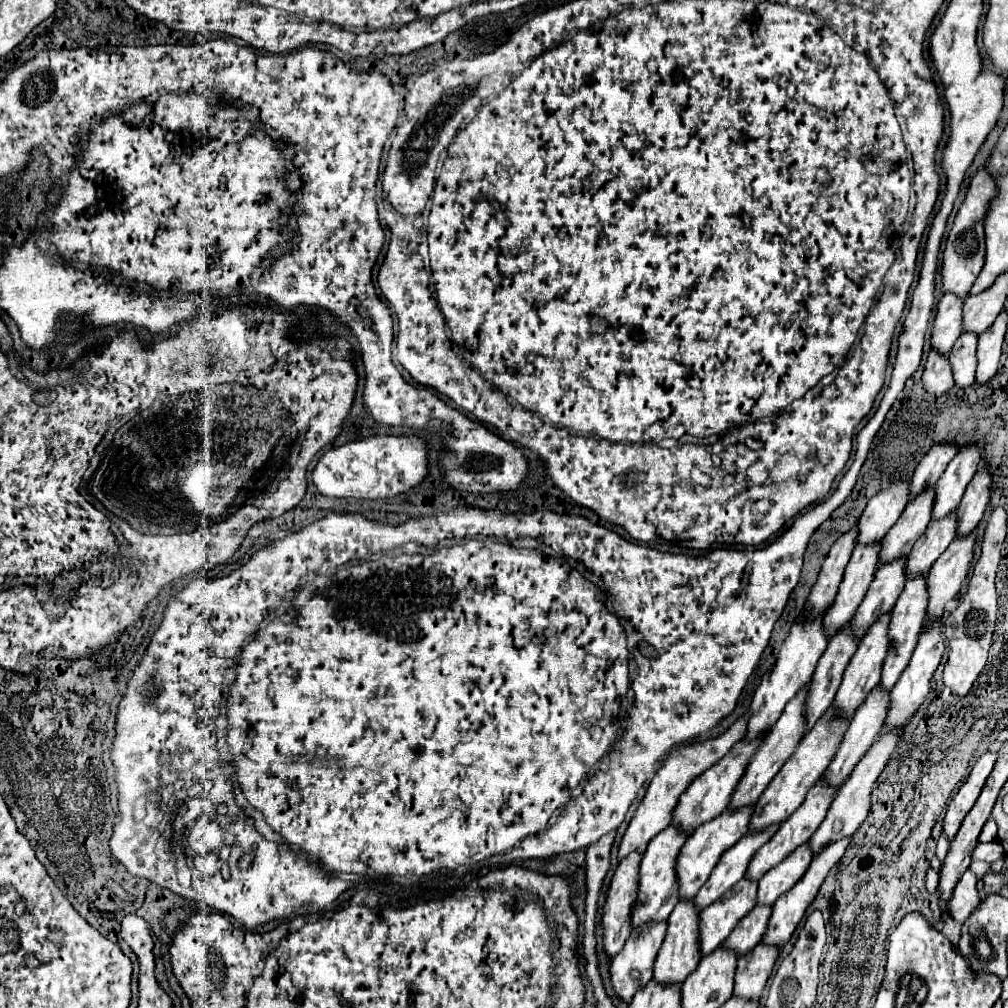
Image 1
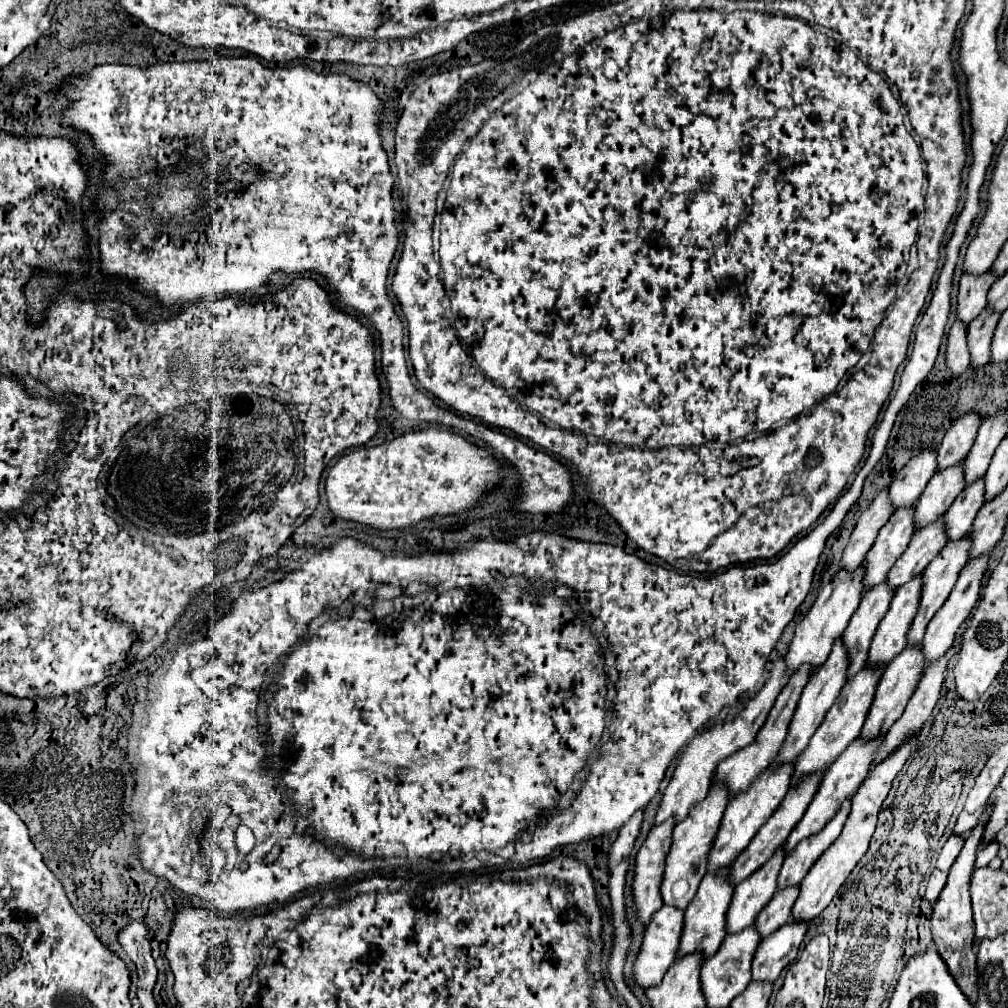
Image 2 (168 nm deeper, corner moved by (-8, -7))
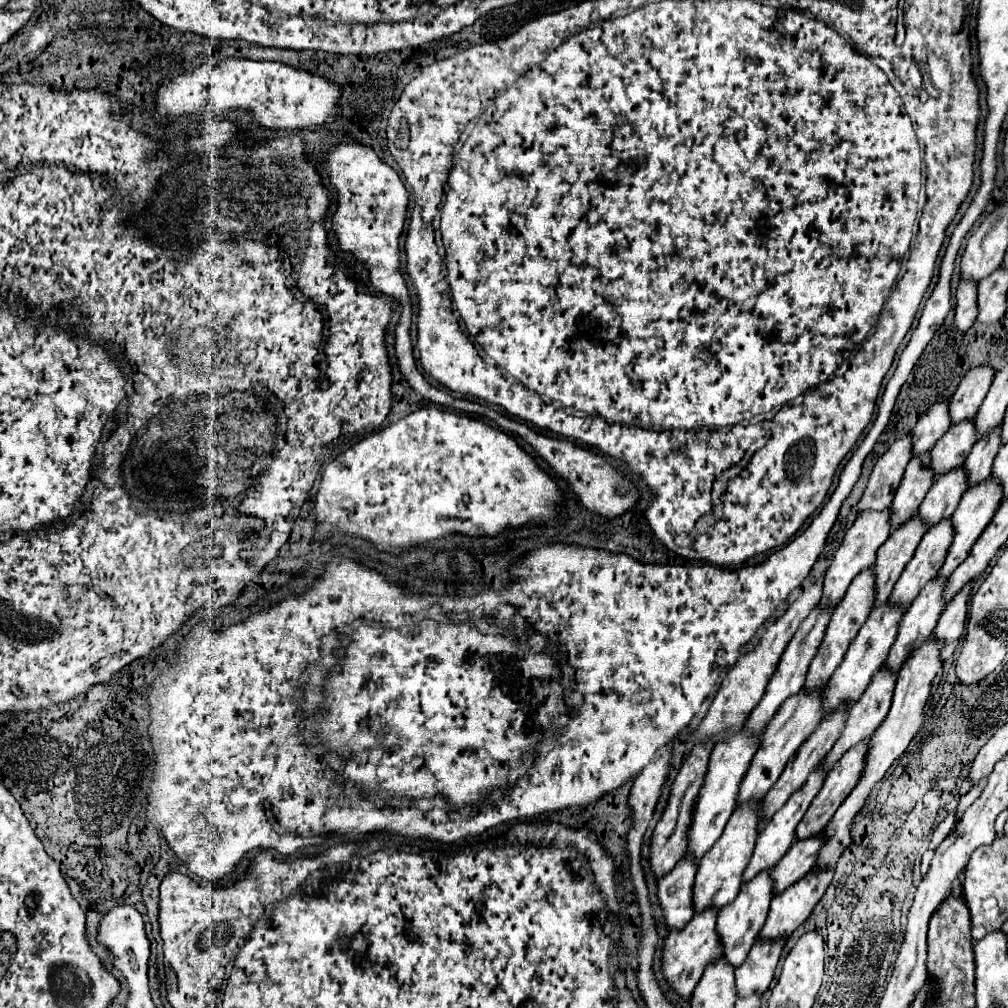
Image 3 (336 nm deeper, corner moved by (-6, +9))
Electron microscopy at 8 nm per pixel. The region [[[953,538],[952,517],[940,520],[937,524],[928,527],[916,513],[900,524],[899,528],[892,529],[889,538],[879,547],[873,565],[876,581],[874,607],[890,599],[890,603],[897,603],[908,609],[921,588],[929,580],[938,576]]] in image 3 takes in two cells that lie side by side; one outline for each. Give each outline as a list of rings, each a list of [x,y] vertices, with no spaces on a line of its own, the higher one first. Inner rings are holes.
[[[913,514],[900,524],[899,528],[892,529],[889,538],[879,547],[873,565],[876,581],[874,607],[890,599],[897,580],[913,559],[927,529],[927,524],[922,521],[919,514]]]
[[[952,517],[940,520],[937,524],[928,527],[915,550],[913,559],[897,580],[890,596],[890,603],[897,603],[908,609],[921,588],[929,580],[938,576],[953,538]]]

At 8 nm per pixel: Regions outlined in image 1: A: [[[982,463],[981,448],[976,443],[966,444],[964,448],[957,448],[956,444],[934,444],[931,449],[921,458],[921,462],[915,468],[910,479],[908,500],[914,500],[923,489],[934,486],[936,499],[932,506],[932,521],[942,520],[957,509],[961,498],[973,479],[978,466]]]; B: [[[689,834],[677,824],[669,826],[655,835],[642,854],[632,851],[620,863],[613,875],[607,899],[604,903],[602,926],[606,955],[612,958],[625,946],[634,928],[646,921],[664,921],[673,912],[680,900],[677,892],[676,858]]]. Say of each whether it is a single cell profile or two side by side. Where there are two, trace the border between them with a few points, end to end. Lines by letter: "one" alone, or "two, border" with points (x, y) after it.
A: two, border (959, 449), (946, 465), (934, 486)
B: two, border (642, 854), (638, 869), (636, 905), (630, 915), (630, 920), (634, 927)

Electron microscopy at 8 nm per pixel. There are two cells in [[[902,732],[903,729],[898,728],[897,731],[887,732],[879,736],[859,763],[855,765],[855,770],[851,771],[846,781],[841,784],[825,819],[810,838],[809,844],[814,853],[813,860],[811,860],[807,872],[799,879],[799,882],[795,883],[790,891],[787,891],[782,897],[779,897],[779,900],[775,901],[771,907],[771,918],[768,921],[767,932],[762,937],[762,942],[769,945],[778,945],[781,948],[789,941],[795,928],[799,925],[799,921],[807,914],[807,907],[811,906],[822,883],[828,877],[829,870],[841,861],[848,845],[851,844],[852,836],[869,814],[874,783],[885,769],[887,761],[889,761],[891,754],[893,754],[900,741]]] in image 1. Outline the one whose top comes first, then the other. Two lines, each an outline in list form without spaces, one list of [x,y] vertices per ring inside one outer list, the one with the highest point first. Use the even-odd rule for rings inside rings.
[[[898,728],[897,731],[887,732],[878,737],[871,745],[870,749],[863,755],[859,763],[855,765],[855,770],[851,771],[849,777],[840,786],[840,790],[829,807],[829,811],[821,825],[817,828],[814,835],[810,838],[809,844],[813,853],[819,853],[825,846],[838,839],[853,836],[857,829],[862,825],[863,821],[869,814],[872,788],[875,781],[881,773],[887,761],[893,754],[902,735],[903,729]]]
[[[852,836],[838,839],[838,841],[834,841],[834,843],[825,846],[819,853],[814,854],[813,860],[811,860],[811,863],[807,868],[807,872],[805,872],[803,877],[799,879],[799,882],[795,883],[790,891],[787,891],[782,897],[779,897],[779,900],[775,901],[774,905],[771,907],[771,918],[768,921],[767,932],[762,937],[762,942],[769,945],[778,945],[778,947],[781,948],[789,941],[795,928],[799,925],[799,921],[801,921],[803,916],[807,914],[807,907],[811,906],[811,903],[815,900],[822,883],[828,877],[829,870],[841,861],[841,857],[844,856],[852,839]]]

